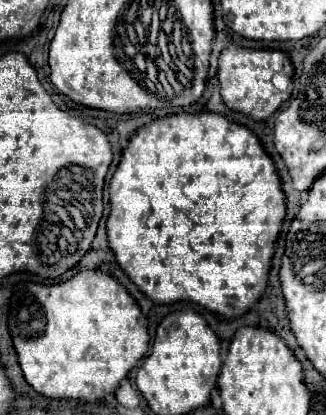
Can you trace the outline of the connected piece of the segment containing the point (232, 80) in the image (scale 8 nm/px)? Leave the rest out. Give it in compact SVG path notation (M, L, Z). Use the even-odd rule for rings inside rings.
M228 46L220 54L218 80L224 104L230 110L242 112L252 120L270 118L292 96L294 66L290 58L280 50L252 50L240 46Z

